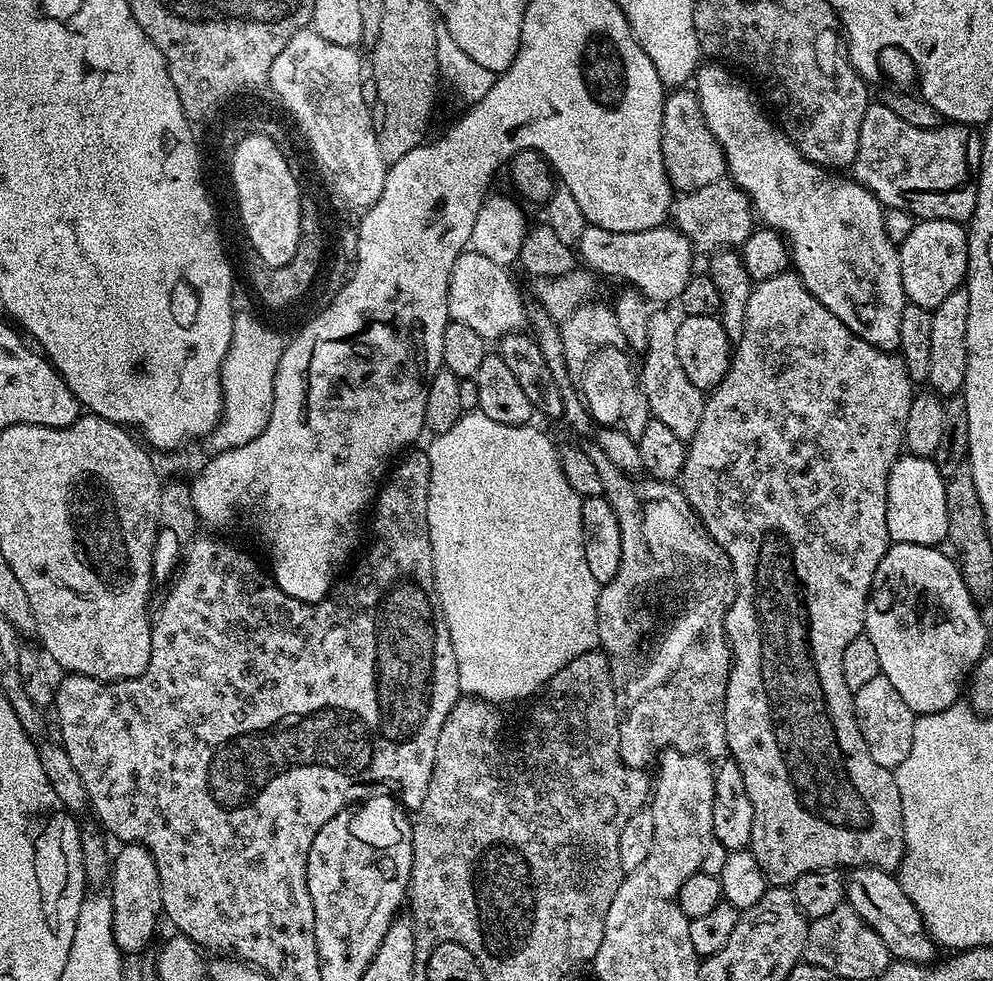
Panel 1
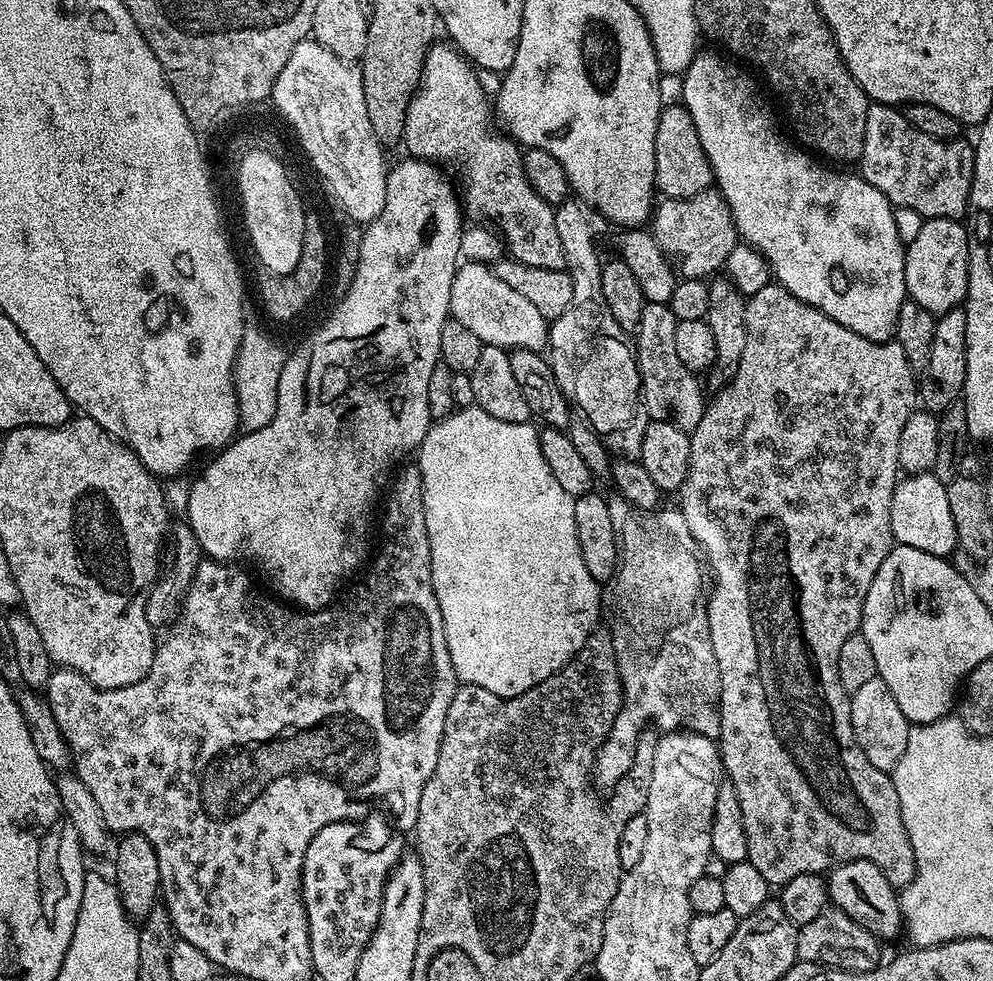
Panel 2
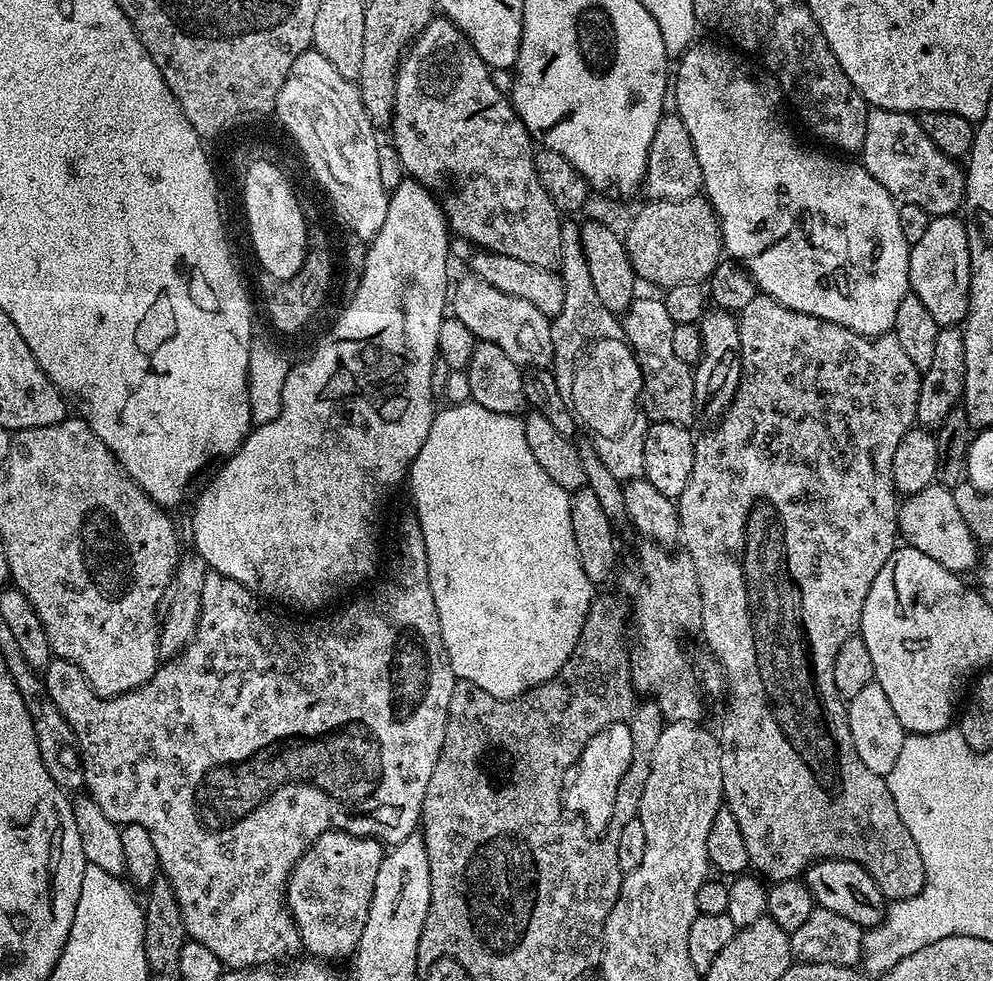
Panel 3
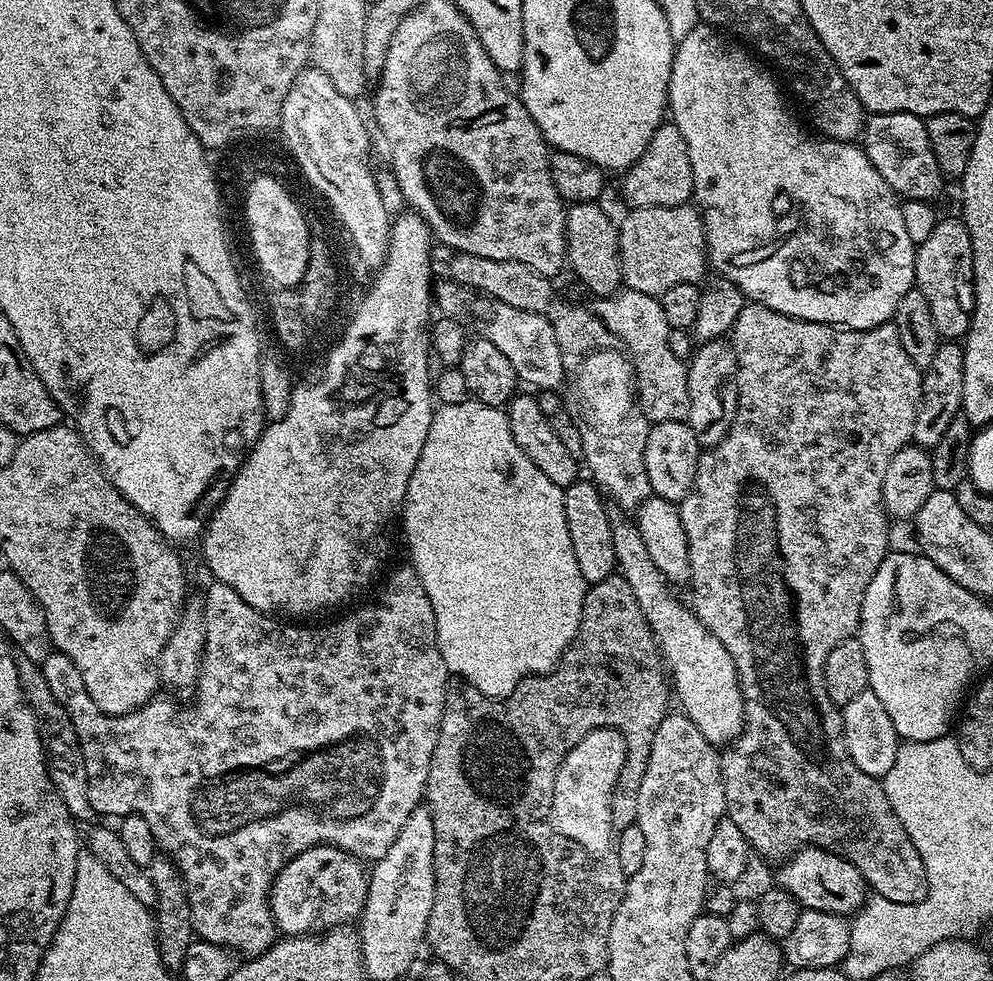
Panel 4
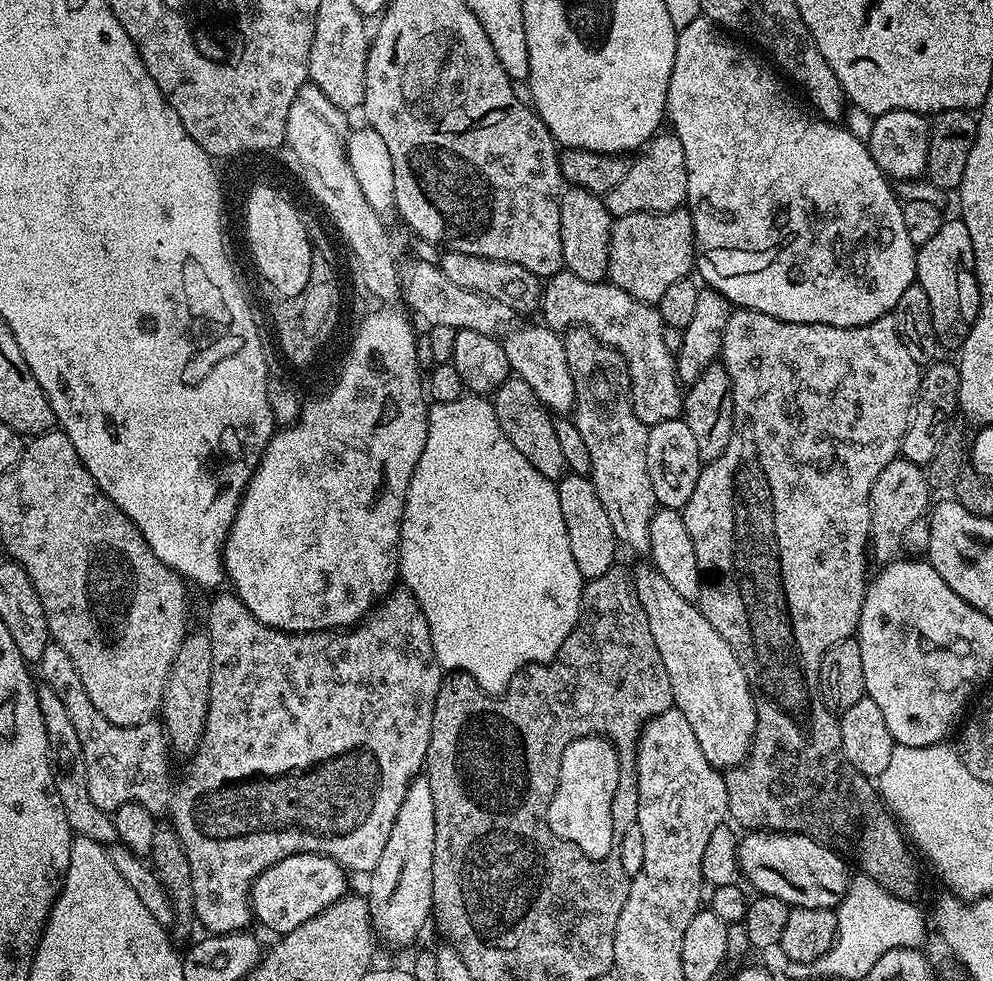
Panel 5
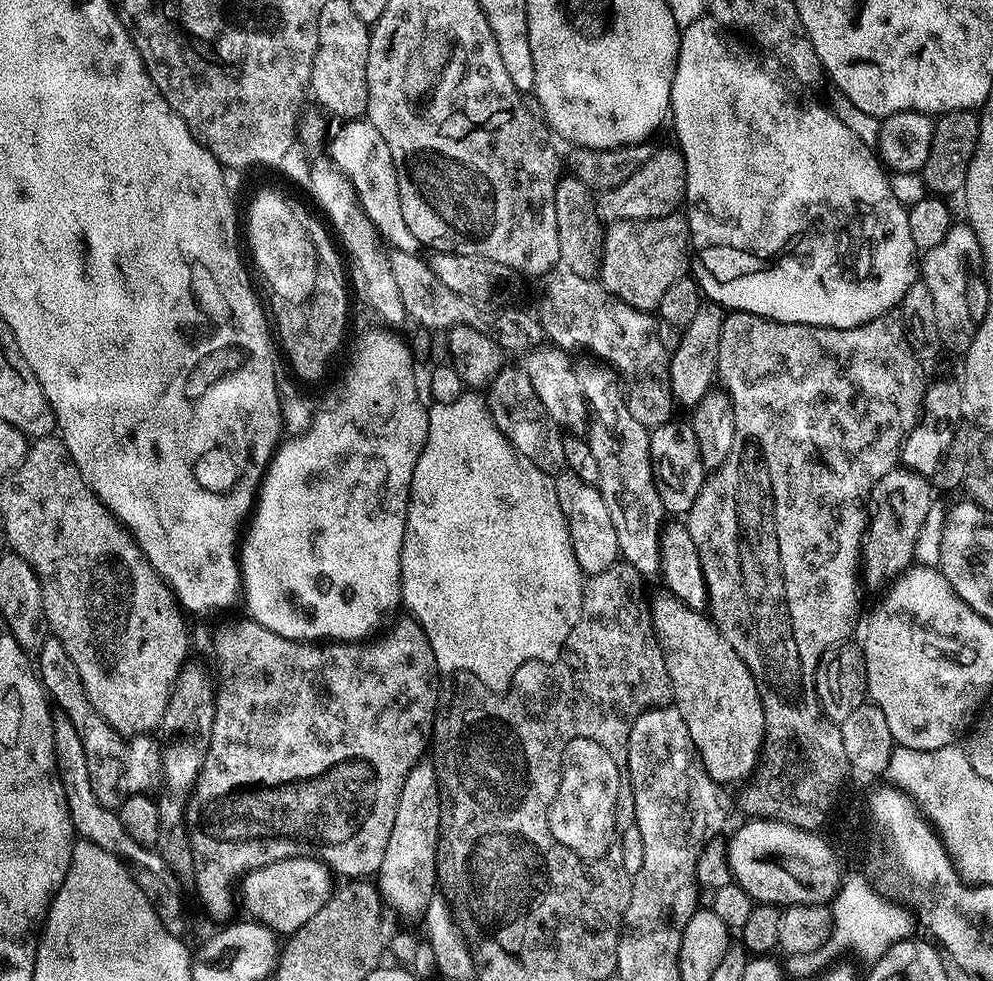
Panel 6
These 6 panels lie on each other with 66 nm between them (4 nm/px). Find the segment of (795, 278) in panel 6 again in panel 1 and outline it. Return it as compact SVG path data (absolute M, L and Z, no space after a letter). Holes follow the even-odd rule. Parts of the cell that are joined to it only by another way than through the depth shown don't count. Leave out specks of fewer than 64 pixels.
M704 62L697 68L694 77L694 91L699 98L703 114L707 118L707 124L711 126L716 138L721 142L724 148L724 163L726 165L727 175L744 191L745 195L752 200L752 211L758 217L759 223L765 228L786 234L786 243L790 249L790 260L794 265L794 271L796 275L799 276L801 282L814 294L814 298L818 298L818 302L822 302L822 306L826 306L830 310L830 314L837 316L851 332L858 334L858 338L870 342L874 347L880 348L883 352L895 353L900 346L902 310L906 303L906 297L904 287L902 286L898 245L886 234L884 208L874 198L874 194L870 194L870 190L863 188L855 178L849 178L847 175L844 177L842 176L844 174L837 174L835 171L820 167L814 162L808 161L796 147L788 141L788 136L777 127L773 117L769 115L767 111L764 113L763 110L760 109L760 104L752 97L751 90L748 89L735 74L737 75L731 67L725 66L723 63Z

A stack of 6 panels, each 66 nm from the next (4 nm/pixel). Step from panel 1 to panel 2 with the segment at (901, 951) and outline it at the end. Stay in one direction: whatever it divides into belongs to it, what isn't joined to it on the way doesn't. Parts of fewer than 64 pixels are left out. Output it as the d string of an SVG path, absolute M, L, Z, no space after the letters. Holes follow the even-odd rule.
M855 860L837 864L827 873L826 883L831 907L854 918L854 922L858 922L858 926L865 928L870 935L884 942L894 939L898 934L901 935L904 915L900 913L900 897L897 889L893 888L886 878L886 874L882 874L882 870L874 866L874 862Z

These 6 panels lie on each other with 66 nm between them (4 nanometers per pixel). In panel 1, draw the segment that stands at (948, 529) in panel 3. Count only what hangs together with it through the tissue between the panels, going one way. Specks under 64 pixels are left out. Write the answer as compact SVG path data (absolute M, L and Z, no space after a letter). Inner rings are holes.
M901 454L888 475L886 490L886 530L892 544L917 544L940 546L948 538L948 515L946 514L946 477L938 470L935 459L927 456Z

